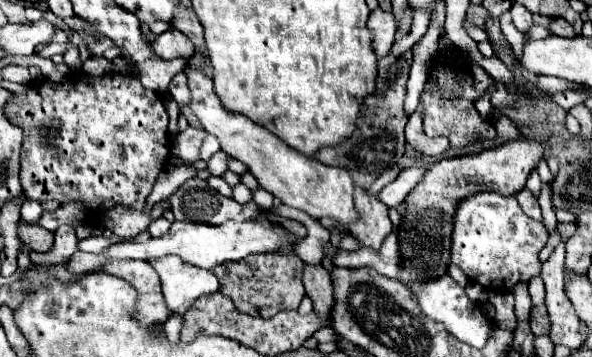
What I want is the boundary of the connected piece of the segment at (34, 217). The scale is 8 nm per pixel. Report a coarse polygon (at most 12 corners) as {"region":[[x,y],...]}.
{"region":[[25,199],[20,220],[37,223],[43,209],[41,203]]}

